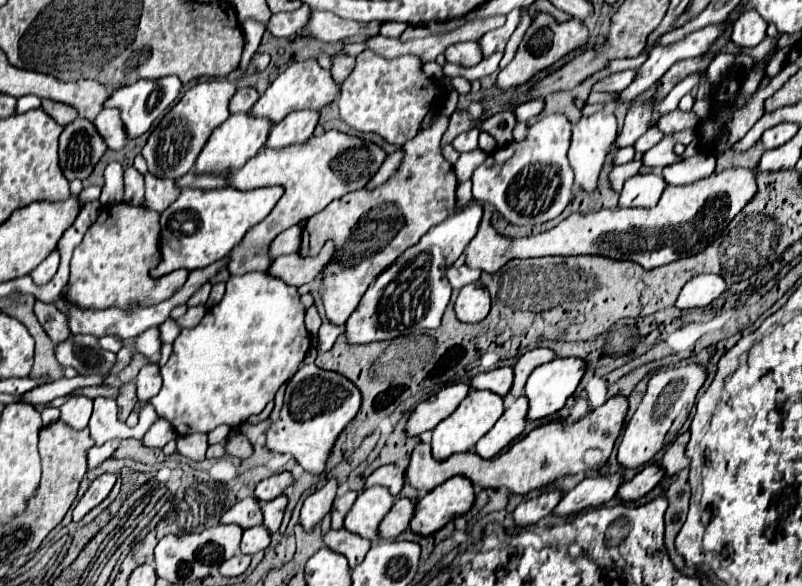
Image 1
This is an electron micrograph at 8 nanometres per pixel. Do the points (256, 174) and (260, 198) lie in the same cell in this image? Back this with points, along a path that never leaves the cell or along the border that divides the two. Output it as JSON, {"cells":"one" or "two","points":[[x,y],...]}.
{"cells":"two","points":[[255,225],[262,222],[270,214],[278,200],[282,197],[284,189],[281,186],[270,186],[241,191],[231,186]]}

